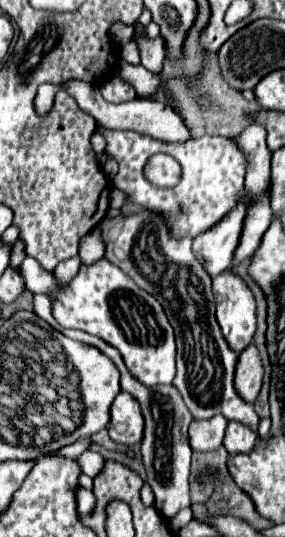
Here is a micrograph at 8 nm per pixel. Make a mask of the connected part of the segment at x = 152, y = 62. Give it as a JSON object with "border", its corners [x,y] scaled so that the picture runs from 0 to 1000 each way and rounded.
{"border":[[[474,41],[467,48],[474,48],[467,78],[481,82],[481,89],[495,97],[495,119],[516,130],[558,138],[572,130],[572,108],[579,108],[579,74],[572,74],[572,67],[516,71],[516,63],[502,63],[502,45]]]}

